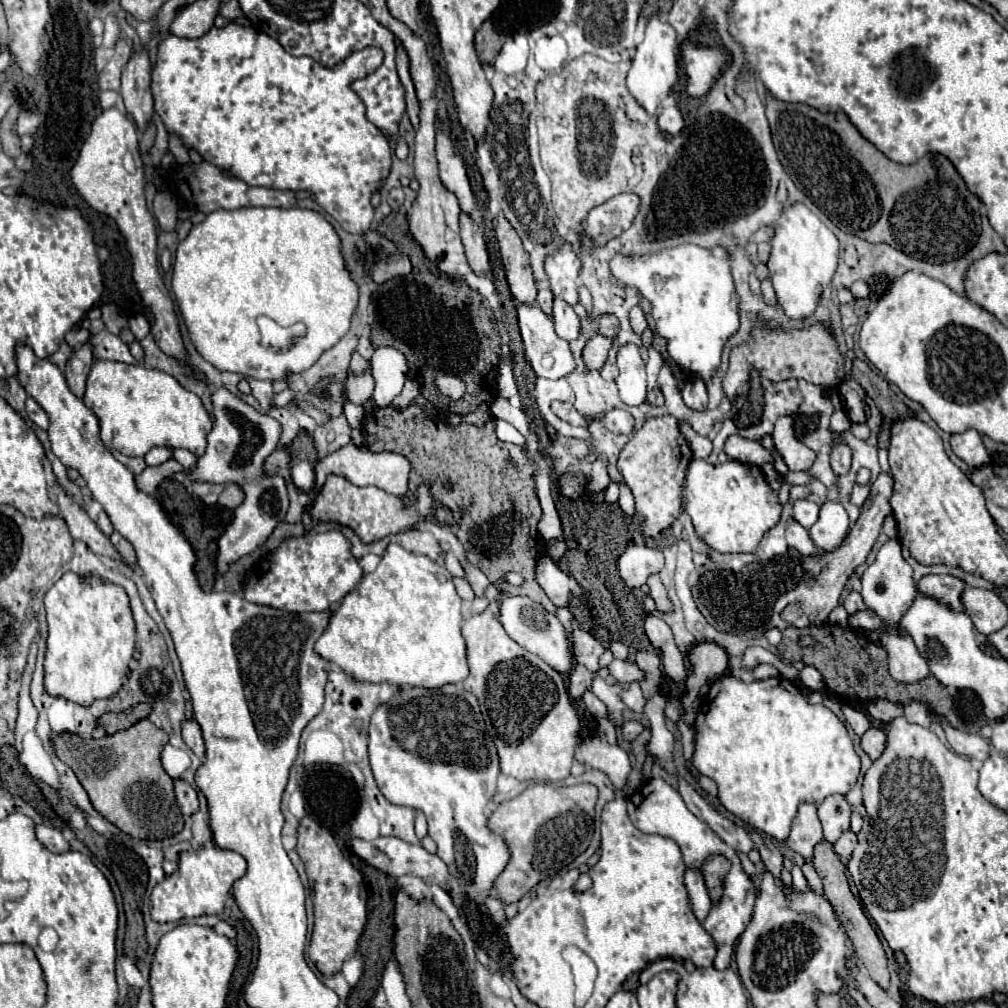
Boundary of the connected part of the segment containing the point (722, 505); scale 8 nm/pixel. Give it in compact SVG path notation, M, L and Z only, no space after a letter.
M691 460L687 472L685 512L691 516L697 536L717 552L755 552L763 534L781 520L783 504L777 492L767 484L759 466L727 460L723 464L707 464Z

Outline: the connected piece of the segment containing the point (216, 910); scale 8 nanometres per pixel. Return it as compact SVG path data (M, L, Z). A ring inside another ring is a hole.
M209 846L203 850L181 852L179 870L159 882L151 892L151 918L155 922L177 922L181 918L195 918L205 914L221 914L225 898L237 878L245 874L245 858L231 852L221 850L217 846Z

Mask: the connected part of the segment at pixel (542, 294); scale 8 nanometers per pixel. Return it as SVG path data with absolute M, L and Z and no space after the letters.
M539 288L539 292L537 292L537 304L539 304L547 314L551 314L551 302L553 302L551 290L549 290L549 288Z

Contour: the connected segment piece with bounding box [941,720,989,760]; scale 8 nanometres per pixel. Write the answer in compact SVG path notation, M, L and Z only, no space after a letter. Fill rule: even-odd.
M941 720L943 730L947 734L947 740L951 744L951 748L961 754L961 756L969 756L973 760L985 760L989 756L989 744L985 738L981 738L979 734L969 734L969 732L961 732L957 728L953 728L947 720Z

